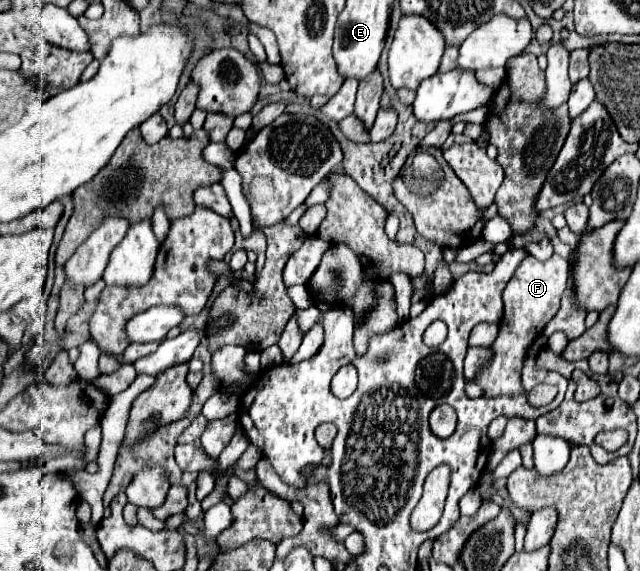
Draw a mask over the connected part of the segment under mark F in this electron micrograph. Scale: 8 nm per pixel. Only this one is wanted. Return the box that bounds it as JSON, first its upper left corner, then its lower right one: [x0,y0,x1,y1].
[477,255,567,397]

